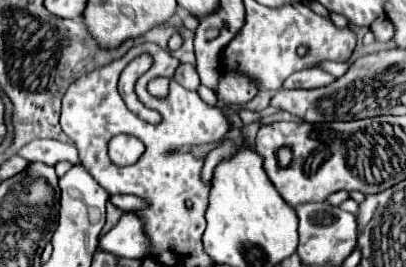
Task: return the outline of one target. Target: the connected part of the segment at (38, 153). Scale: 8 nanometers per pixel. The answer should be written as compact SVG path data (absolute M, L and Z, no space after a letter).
M34 140L26 144L18 154L30 162L44 162L48 166L54 166L60 160L68 160L72 164L80 162L74 144L64 144L56 140Z

